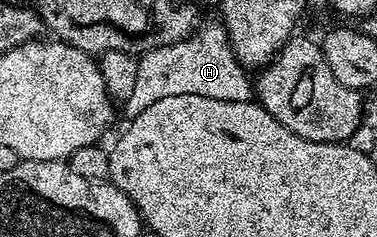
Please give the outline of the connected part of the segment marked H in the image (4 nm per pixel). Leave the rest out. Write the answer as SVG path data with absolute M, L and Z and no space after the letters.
M203 22L195 33L178 43L154 48L138 59L138 76L130 99L123 102L125 118L142 115L147 107L173 95L203 95L224 102L248 102L255 98L255 86L249 74L233 55L228 33L221 22Z

